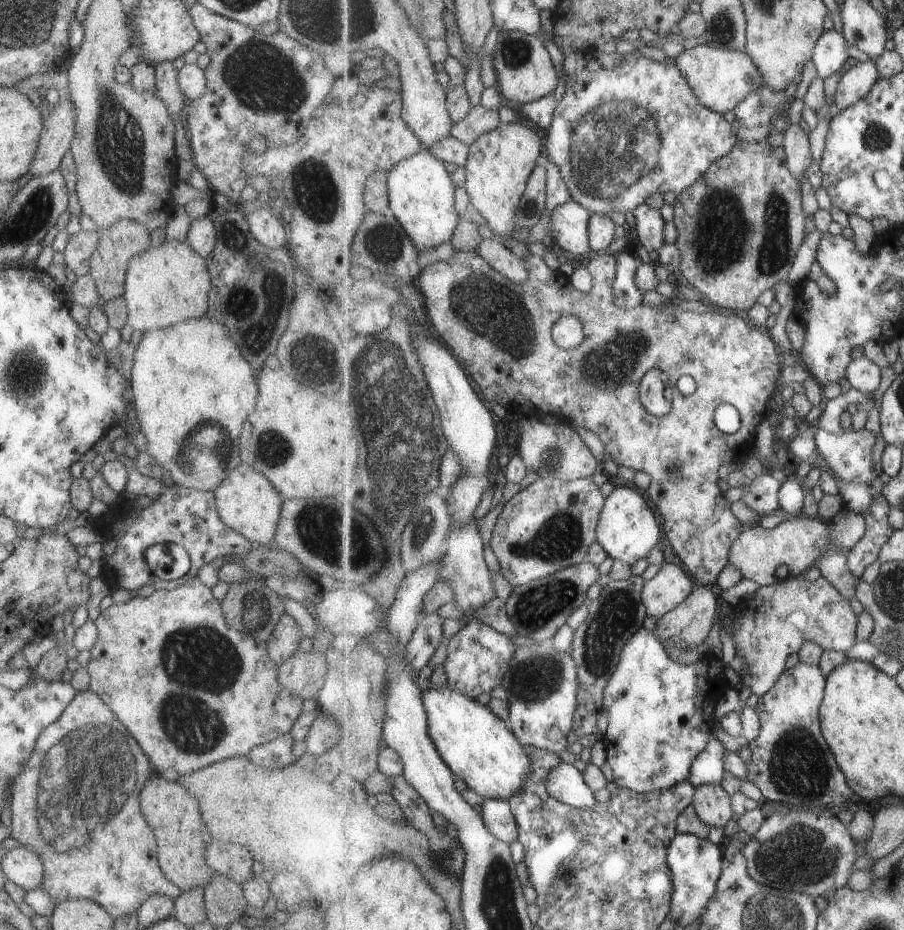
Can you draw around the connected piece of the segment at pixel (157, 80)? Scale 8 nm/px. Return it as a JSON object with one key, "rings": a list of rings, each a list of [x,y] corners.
{"rings":[[[171,61],[159,62],[154,67],[154,95],[165,104],[169,120],[174,120],[183,109],[183,95],[177,88],[177,69]]]}

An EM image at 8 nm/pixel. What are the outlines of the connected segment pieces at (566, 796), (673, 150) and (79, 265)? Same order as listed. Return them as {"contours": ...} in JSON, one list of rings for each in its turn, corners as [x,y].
{"contours":[[[[575,763],[557,764],[545,782],[549,794],[565,804],[579,809],[592,809],[598,804],[595,792],[583,780],[583,774],[577,770]]],[[[626,53],[622,56],[621,64],[617,64],[615,68],[609,70],[608,67],[597,71],[583,70],[579,74],[568,76],[564,88],[566,91],[561,100],[557,103],[554,120],[548,129],[544,148],[546,156],[551,158],[553,162],[561,169],[565,182],[569,185],[571,196],[574,201],[580,202],[581,206],[585,206],[592,214],[611,214],[611,212],[629,212],[634,211],[640,204],[645,203],[653,194],[674,193],[675,196],[685,192],[689,186],[693,186],[709,167],[725,154],[732,150],[736,145],[737,135],[733,130],[733,124],[727,122],[727,118],[723,114],[713,112],[708,106],[703,106],[703,102],[697,98],[695,90],[689,86],[688,78],[681,72],[681,68],[676,63],[667,64],[665,61],[656,62],[643,56],[643,54]]],[[[77,231],[68,236],[67,246],[62,251],[65,266],[69,267],[76,277],[89,272],[89,256],[98,246],[99,233],[92,231]]]]}

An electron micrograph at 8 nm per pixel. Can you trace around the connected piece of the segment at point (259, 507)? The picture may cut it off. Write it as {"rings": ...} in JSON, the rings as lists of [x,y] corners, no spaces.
{"rings":[[[240,461],[233,470],[229,470],[229,474],[225,474],[221,484],[212,492],[217,514],[225,526],[245,537],[252,544],[267,545],[272,541],[282,500],[262,474]]]}

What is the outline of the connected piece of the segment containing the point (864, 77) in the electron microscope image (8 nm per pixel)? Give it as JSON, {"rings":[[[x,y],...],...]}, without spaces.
{"rings":[[[876,61],[858,62],[837,83],[834,98],[839,110],[863,100],[879,79]]]}

